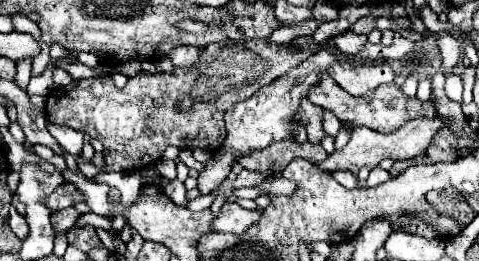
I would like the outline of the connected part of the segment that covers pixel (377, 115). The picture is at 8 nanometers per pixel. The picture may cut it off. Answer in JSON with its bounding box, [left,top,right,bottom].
[309,75,437,133]

